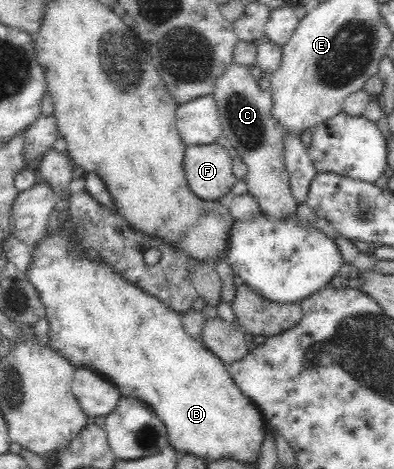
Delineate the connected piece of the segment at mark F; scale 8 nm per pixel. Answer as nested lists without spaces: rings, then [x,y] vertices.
[[[216,143],[210,145],[187,145],[182,162],[185,180],[193,195],[203,200],[224,200],[229,189],[237,183],[233,175],[232,158],[228,151]]]

